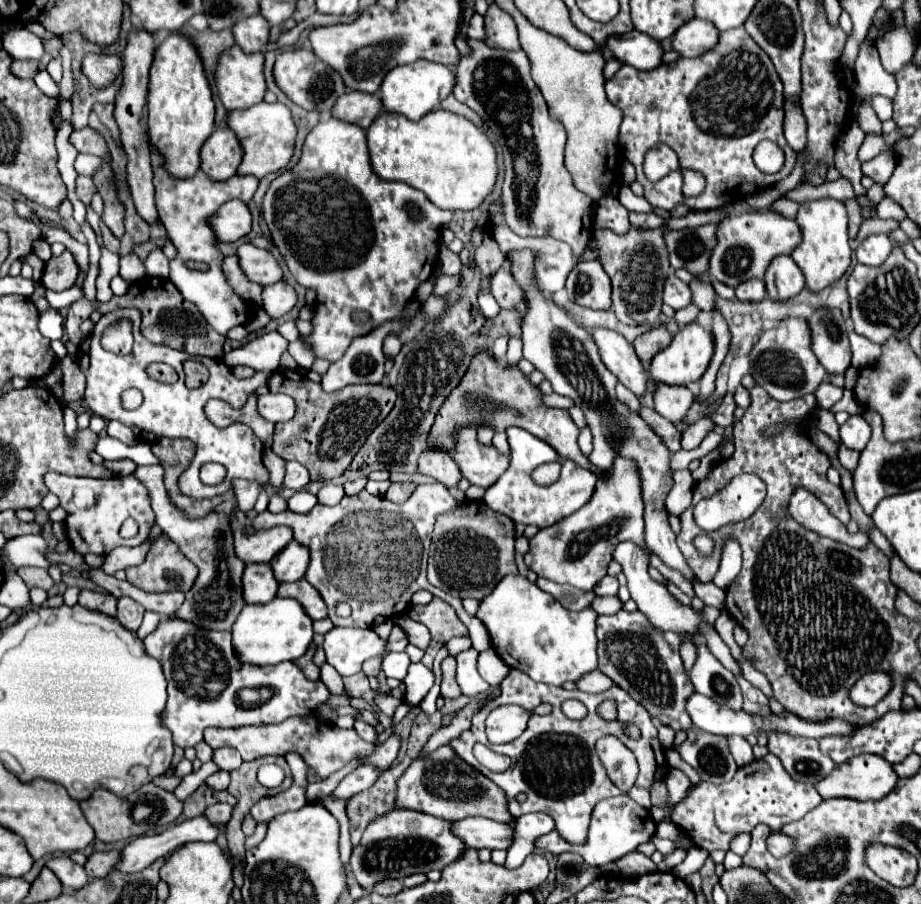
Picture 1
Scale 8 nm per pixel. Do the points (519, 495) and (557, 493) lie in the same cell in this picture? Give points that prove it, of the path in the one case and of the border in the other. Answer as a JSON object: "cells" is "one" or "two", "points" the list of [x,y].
{"cells":"one","points":[[535,493]]}

